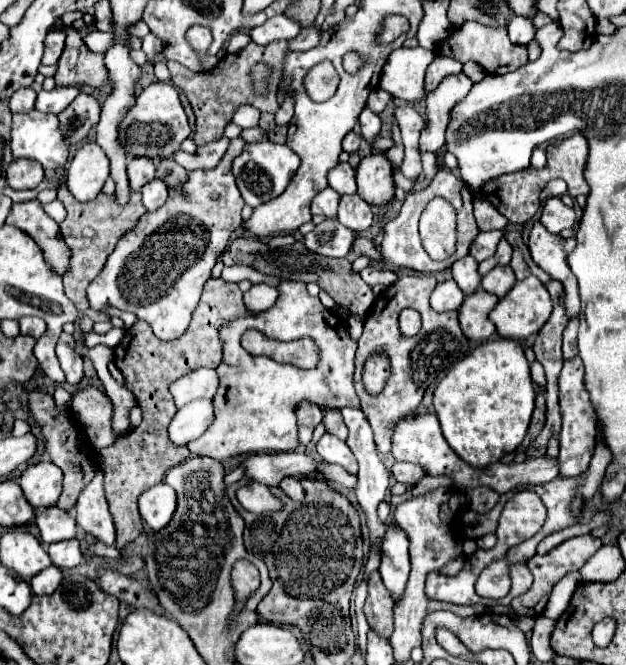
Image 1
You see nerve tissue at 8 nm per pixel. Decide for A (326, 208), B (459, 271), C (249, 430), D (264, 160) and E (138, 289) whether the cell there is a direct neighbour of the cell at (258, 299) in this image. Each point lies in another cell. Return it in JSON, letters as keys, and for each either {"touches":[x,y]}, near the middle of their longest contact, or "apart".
{"A":"apart","B":"apart","C":{"touches":[271,306]},"D":"apart","E":"apart"}

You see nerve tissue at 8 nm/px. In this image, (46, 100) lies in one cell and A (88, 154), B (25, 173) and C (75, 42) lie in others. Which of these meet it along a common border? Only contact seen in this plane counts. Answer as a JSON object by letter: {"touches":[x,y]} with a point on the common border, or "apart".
{"A":"apart","B":"apart","C":{"touches":[69,85]}}

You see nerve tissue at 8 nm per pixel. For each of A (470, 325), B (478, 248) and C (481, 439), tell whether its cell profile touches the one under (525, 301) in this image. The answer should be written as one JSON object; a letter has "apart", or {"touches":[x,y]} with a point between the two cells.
{"A":{"touches":[491,320]},"B":"apart","C":{"touches":[508,338]}}

